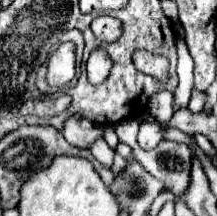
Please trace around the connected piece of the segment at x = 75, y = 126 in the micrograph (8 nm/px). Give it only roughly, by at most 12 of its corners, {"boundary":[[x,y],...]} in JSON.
{"boundary":[[72,116],[62,136],[72,146],[88,148],[102,136],[90,120]]}

